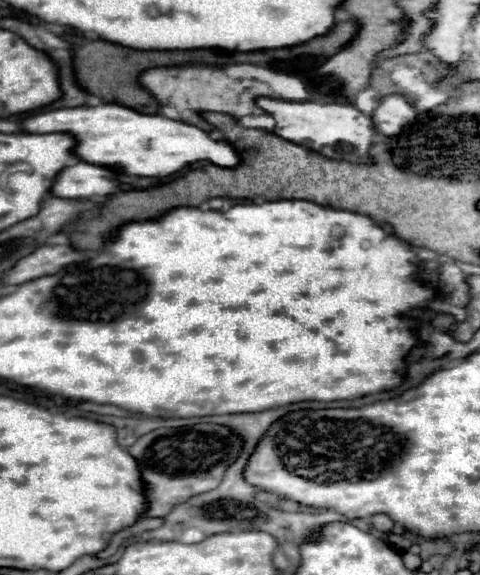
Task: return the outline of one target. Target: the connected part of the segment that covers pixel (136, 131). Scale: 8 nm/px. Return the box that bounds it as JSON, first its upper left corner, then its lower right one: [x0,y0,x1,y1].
[20,104,240,178]

